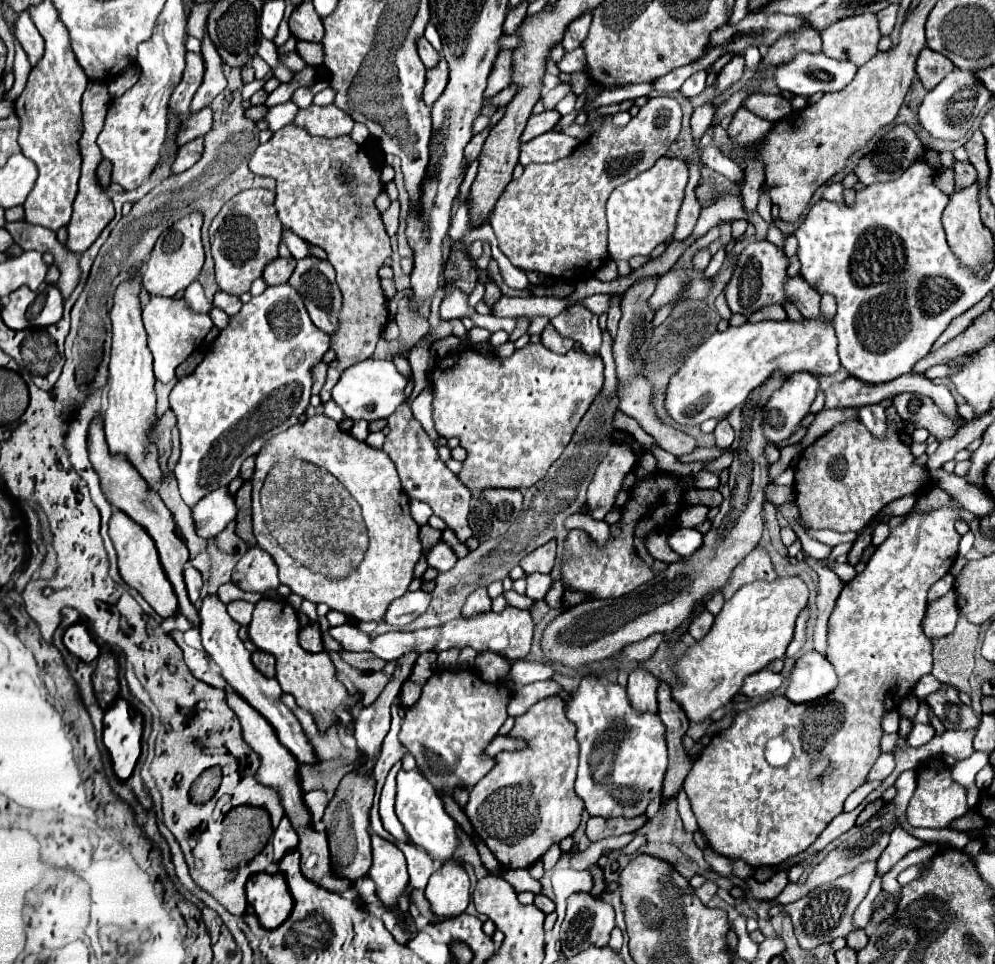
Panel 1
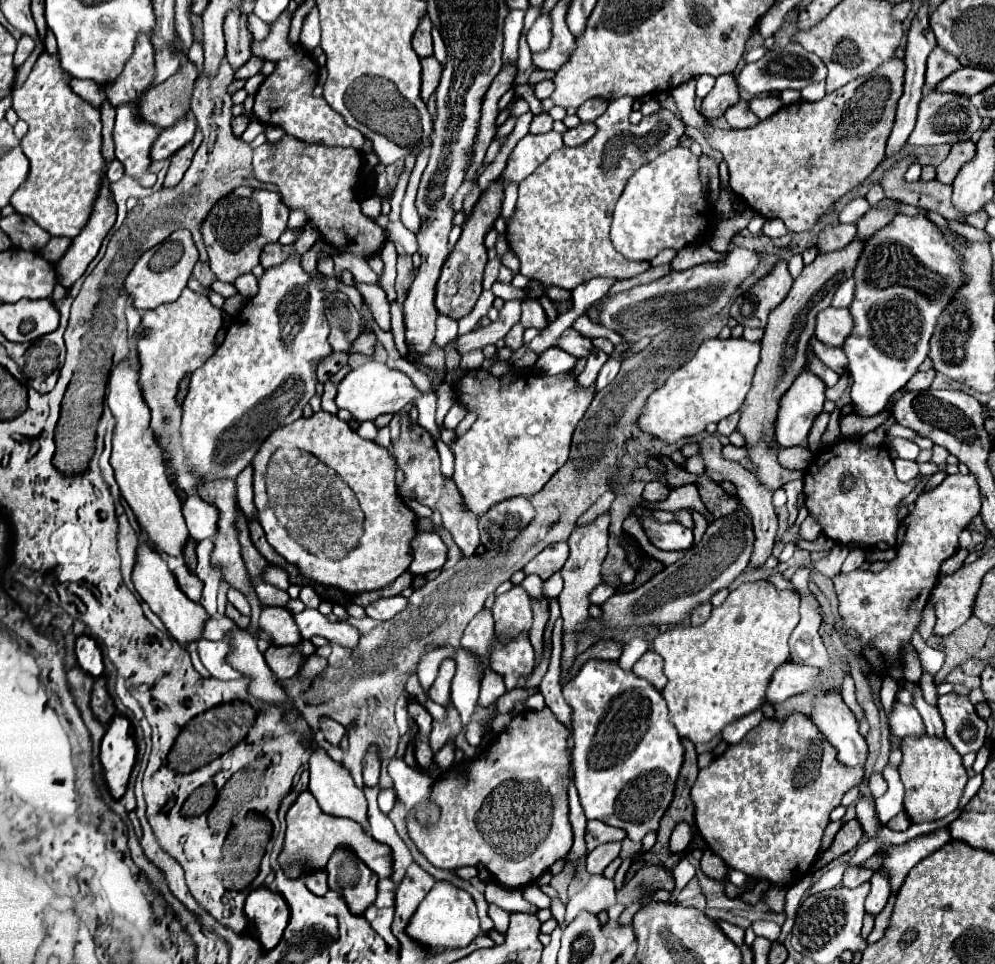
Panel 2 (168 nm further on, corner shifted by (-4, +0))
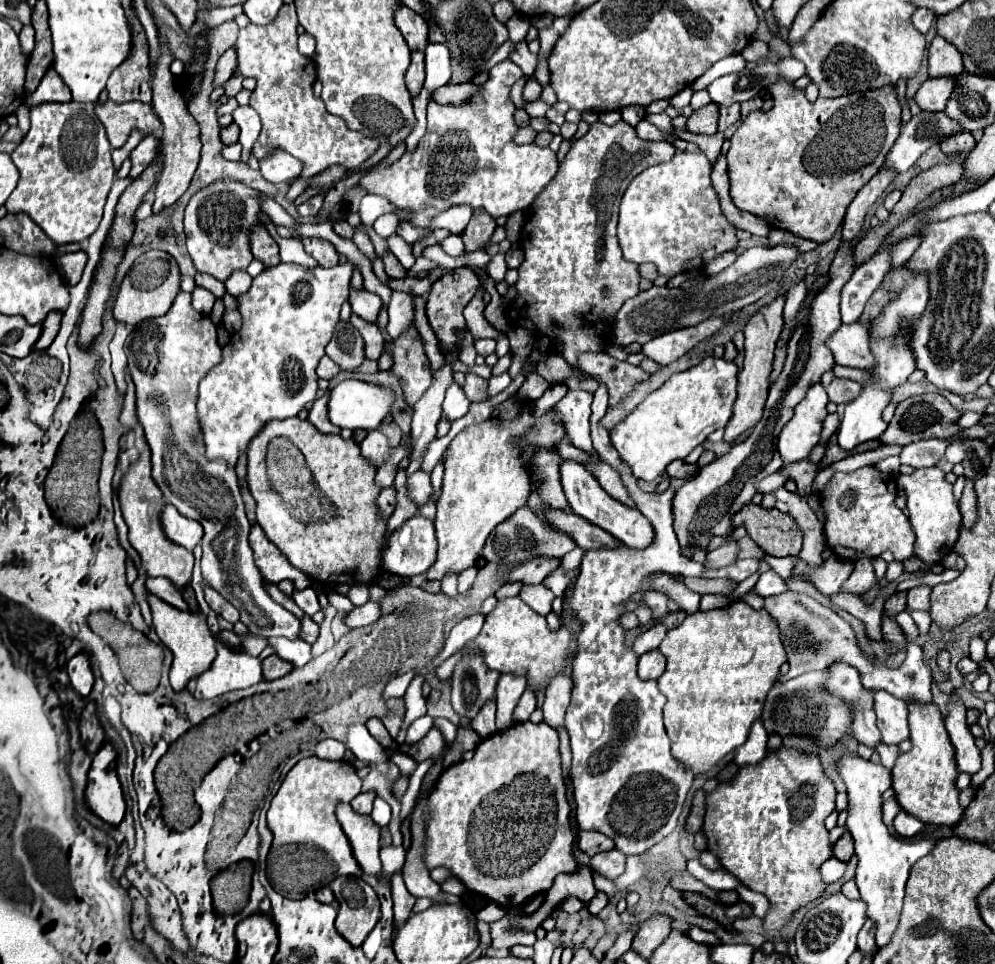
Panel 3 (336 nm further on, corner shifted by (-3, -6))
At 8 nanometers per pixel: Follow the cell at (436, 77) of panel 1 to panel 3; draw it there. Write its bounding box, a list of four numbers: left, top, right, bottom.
[404,52,424,96]

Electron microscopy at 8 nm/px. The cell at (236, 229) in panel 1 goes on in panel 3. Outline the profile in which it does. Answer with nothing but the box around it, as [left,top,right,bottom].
[184,180,260,280]

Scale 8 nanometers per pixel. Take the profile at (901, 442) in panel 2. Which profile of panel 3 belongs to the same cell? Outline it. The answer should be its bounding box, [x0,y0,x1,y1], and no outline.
[900,440,946,468]

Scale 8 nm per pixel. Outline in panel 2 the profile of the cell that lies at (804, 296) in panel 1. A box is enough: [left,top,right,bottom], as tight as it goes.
[815,308,853,346]

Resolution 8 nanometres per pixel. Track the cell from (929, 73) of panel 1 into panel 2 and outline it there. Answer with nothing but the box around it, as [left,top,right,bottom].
[925,46,961,88]

